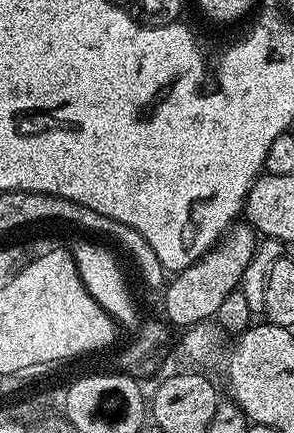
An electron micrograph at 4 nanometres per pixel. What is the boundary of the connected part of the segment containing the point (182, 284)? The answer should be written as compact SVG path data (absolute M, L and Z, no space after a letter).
M245 222L235 223L205 256L199 258L189 268L178 271L164 289L163 306L166 319L174 326L190 328L210 321L218 313L227 295L234 293L242 283L245 268L258 246L256 231Z

